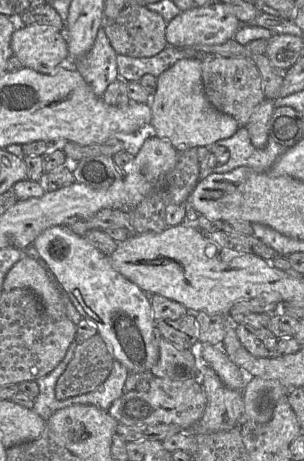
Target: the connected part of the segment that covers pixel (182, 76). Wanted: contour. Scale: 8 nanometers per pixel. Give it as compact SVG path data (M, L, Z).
M197 58L178 60L157 77L157 89L150 95L150 132L169 141L177 151L207 146L234 135L240 128L236 119L217 110L207 99Z

